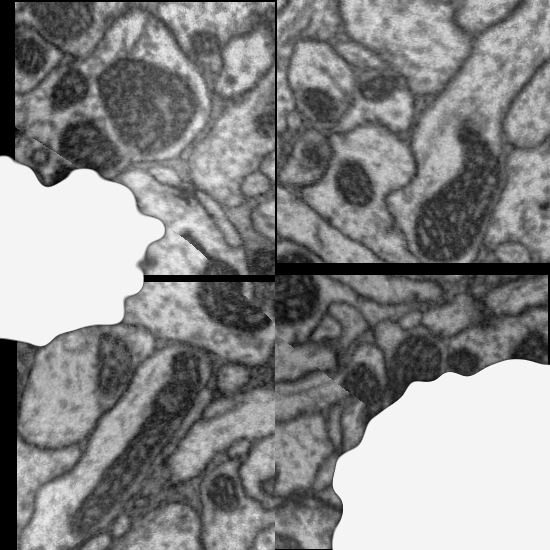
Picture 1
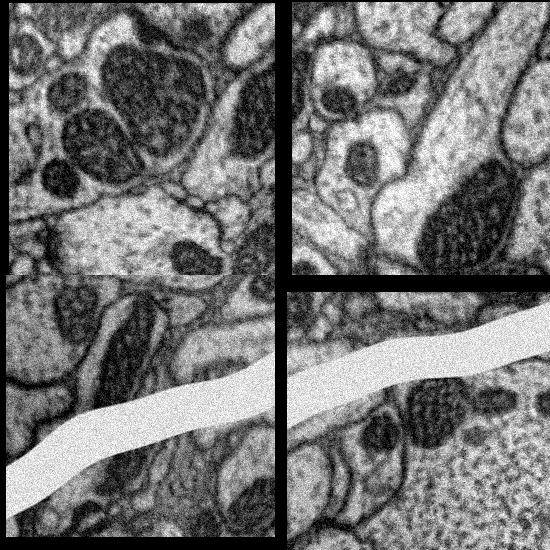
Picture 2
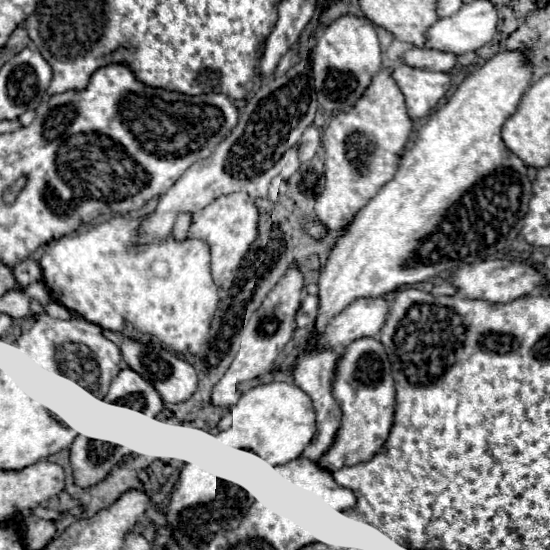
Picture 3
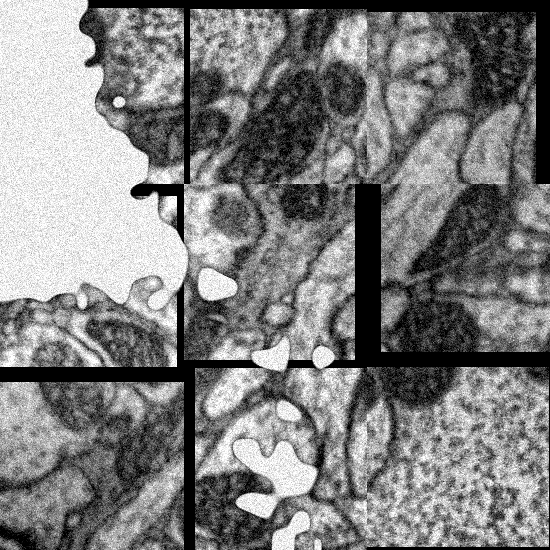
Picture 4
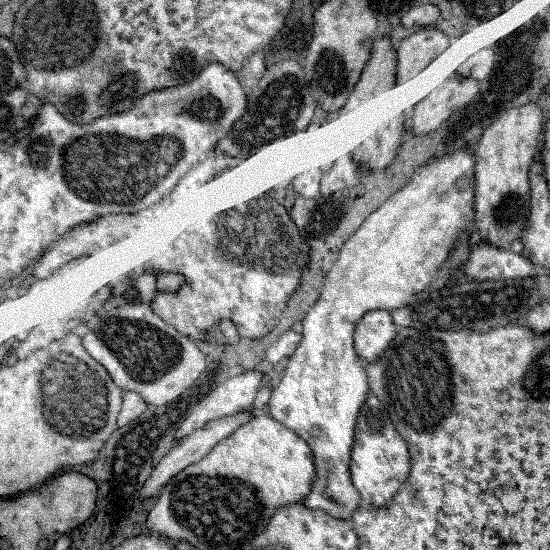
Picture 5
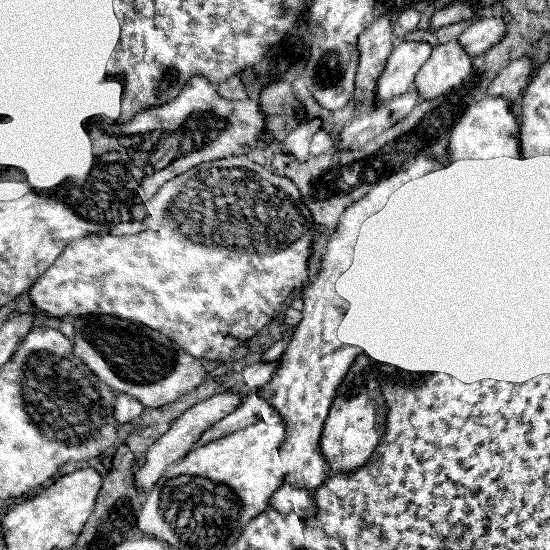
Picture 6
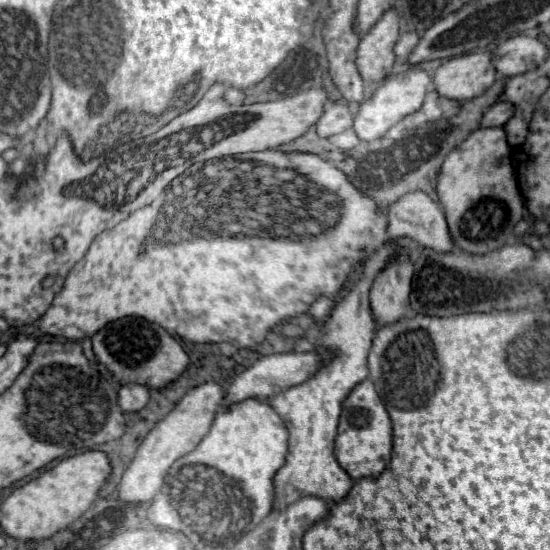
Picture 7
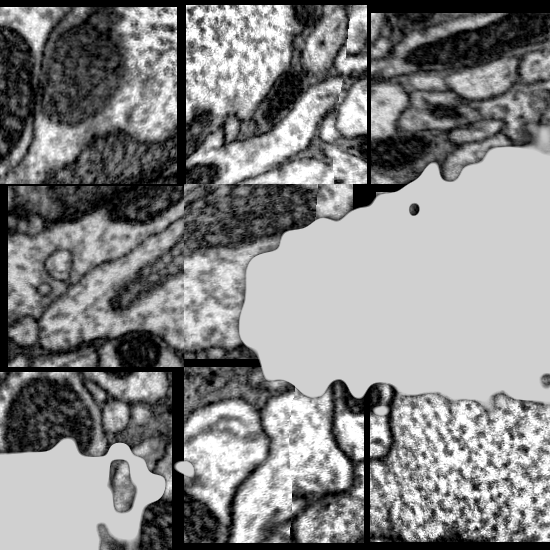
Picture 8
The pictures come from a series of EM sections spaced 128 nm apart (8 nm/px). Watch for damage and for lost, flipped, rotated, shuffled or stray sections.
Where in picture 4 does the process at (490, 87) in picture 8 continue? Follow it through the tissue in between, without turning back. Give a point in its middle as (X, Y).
(406, 101)

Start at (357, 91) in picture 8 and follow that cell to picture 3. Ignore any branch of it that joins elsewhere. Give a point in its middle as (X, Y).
(474, 26)

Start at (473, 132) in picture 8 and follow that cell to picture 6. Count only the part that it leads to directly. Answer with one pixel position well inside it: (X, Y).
(509, 84)

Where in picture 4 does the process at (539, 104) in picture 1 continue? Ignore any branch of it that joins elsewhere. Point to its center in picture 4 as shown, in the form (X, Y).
(486, 165)

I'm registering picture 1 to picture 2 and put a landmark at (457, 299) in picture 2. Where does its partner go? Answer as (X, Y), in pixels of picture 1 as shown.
(445, 288)

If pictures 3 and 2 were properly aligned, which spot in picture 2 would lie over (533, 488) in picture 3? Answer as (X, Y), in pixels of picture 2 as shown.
(531, 520)

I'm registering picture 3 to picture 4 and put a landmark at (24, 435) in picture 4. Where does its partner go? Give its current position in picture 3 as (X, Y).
(9, 440)

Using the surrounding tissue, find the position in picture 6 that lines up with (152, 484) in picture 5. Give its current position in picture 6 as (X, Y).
(149, 483)

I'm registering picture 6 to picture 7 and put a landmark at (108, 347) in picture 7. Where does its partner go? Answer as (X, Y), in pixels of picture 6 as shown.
(102, 351)

